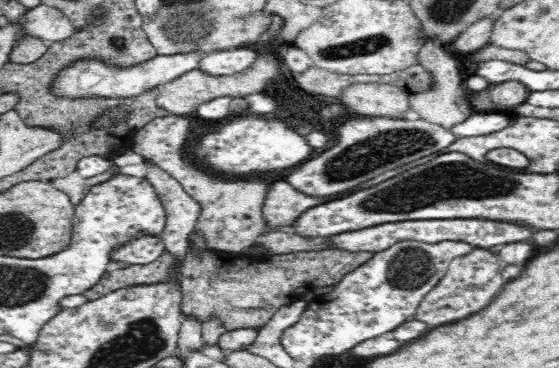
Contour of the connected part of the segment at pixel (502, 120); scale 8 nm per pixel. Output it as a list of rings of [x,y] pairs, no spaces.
[[[475,112],[470,117],[467,117],[461,124],[453,126],[451,131],[458,138],[485,136],[511,126],[513,121],[514,115],[503,112]]]

